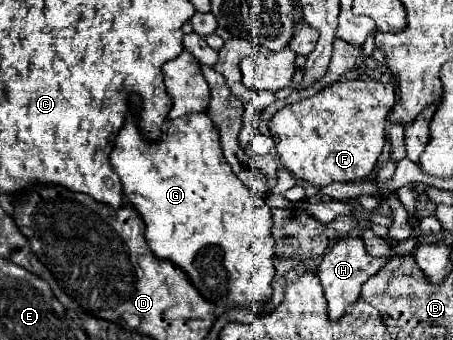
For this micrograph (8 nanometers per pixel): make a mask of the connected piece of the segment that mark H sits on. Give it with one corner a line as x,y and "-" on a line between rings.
343,238
343,240
335,242
335,246
321,260
319,272
317,272
319,282
325,290
325,298
329,302
331,320
339,320
347,312
347,306
351,306
351,302
359,300
363,282
367,282
379,268
383,268
387,264
387,260
389,258
373,258
371,254
367,254
367,250
359,238

